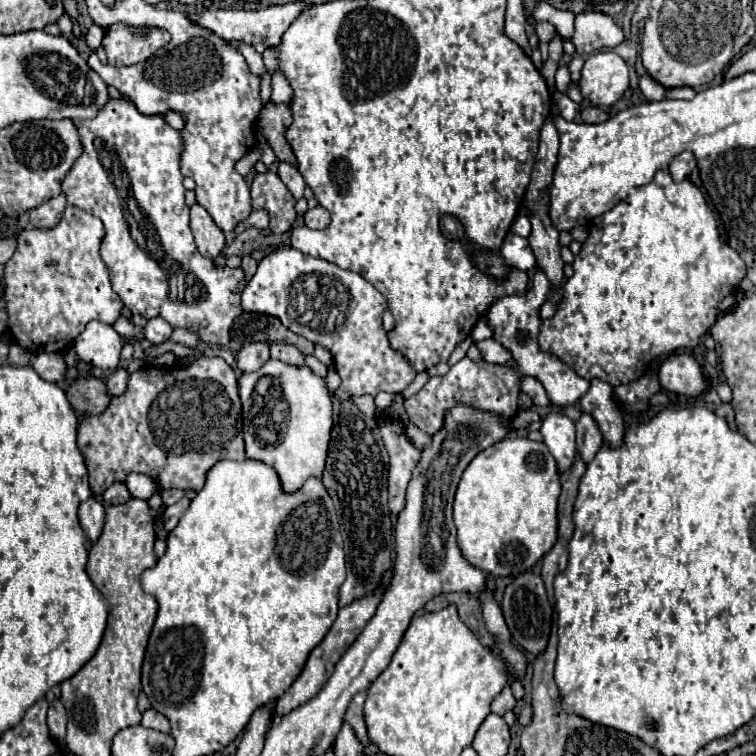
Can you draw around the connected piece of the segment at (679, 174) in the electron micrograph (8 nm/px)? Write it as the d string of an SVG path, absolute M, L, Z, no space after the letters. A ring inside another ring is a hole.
M684 151L680 155L676 155L670 163L670 175L674 181L684 181L688 179L688 175L692 173L692 169L696 167L696 159L690 151Z

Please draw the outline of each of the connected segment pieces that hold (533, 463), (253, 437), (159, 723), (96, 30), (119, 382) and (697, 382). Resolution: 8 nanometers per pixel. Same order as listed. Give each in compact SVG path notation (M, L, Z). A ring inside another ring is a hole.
M527 437L502 439L492 447L480 451L464 469L454 499L454 525L458 529L456 543L462 557L476 569L494 577L520 575L530 571L556 543L556 507L560 495L560 477L554 457L544 443Z
M270 359L254 373L240 373L238 383L242 399L242 431L246 441L246 457L262 461L276 469L280 485L286 493L294 493L296 489L300 489L308 477L322 477L332 429L332 403L324 379L314 375L308 367L292 367L282 361Z
M148 709L144 715L142 715L142 725L144 727L150 727L150 729L156 729L160 733L170 733L170 723L164 715L160 715L158 711L154 709Z
M93 24L85 34L86 42L93 50L96 50L101 45L103 36L104 30L95 24Z
M118 367L116 371L112 371L110 377L108 377L108 381L106 381L108 391L110 391L112 395L122 395L124 389L126 389L128 377L130 377L130 373L128 373L124 367Z
M670 355L660 365L658 379L664 389L686 397L698 397L708 389L702 367L690 355Z

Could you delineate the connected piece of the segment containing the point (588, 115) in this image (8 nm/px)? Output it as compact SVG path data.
M584 107L584 109L580 111L580 117L582 117L584 123L602 123L602 121L606 121L610 115L608 115L608 111L598 109L598 107Z

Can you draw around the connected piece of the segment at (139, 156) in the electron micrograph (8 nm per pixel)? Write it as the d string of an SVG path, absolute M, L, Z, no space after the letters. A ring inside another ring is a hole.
M110 99L108 105L104 109L100 109L100 113L94 117L94 119L86 119L86 121L78 121L78 133L80 133L80 141L82 141L82 147L84 147L84 153L82 157L74 163L74 167L70 169L70 173L66 175L66 179L62 181L62 193L66 193L68 197L68 205L76 205L88 213L92 213L94 217L102 219L104 223L104 229L106 229L106 237L102 241L102 261L106 263L108 271L110 271L110 281L112 281L112 289L120 295L122 303L132 311L132 313L138 313L146 319L150 317L162 317L166 319L172 327L184 327L192 333L198 335L200 341L204 343L210 343L210 345L228 345L230 341L230 325L232 321L242 313L242 305L240 305L240 293L242 289L248 285L246 281L246 275L240 267L236 269L230 269L230 267L218 267L212 259L200 255L200 251L196 249L194 245L194 237L192 237L192 231L188 227L188 205L184 201L184 185L182 185L182 173L180 173L180 151L182 151L182 137L180 137L180 131L172 129L162 115L142 115L136 105L132 105L132 101L128 99ZM132 195L132 205L122 205L122 199L124 197L130 197Z

